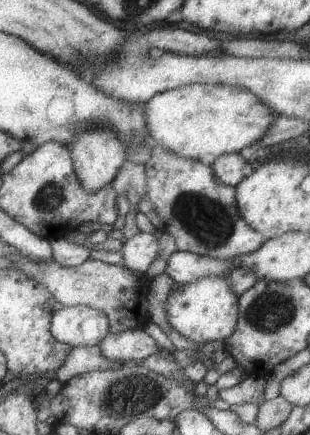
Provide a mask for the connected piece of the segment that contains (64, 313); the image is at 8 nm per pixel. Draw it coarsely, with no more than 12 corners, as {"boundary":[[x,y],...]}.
{"boundary":[[64,306],[52,315],[58,342],[93,347],[110,333],[104,312]]}

